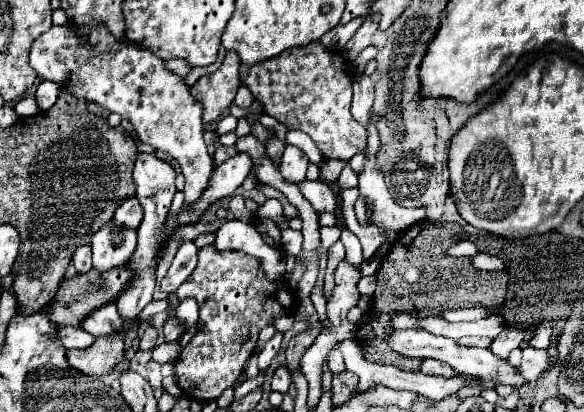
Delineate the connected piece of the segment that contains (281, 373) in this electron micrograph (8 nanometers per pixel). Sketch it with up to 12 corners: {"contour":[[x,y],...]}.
{"contour":[[278,367],[272,377],[272,391],[286,393],[290,387],[290,371]]}

